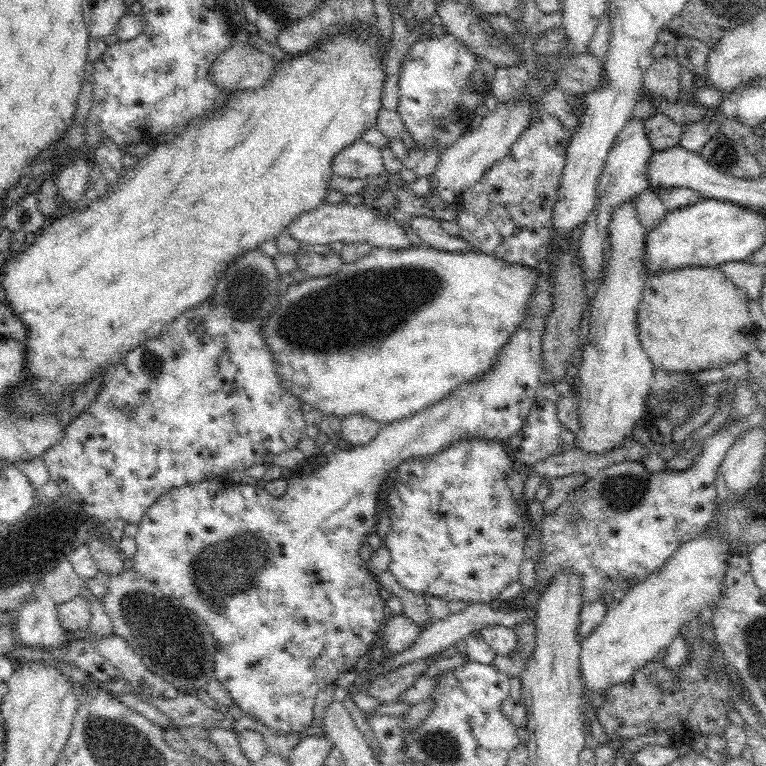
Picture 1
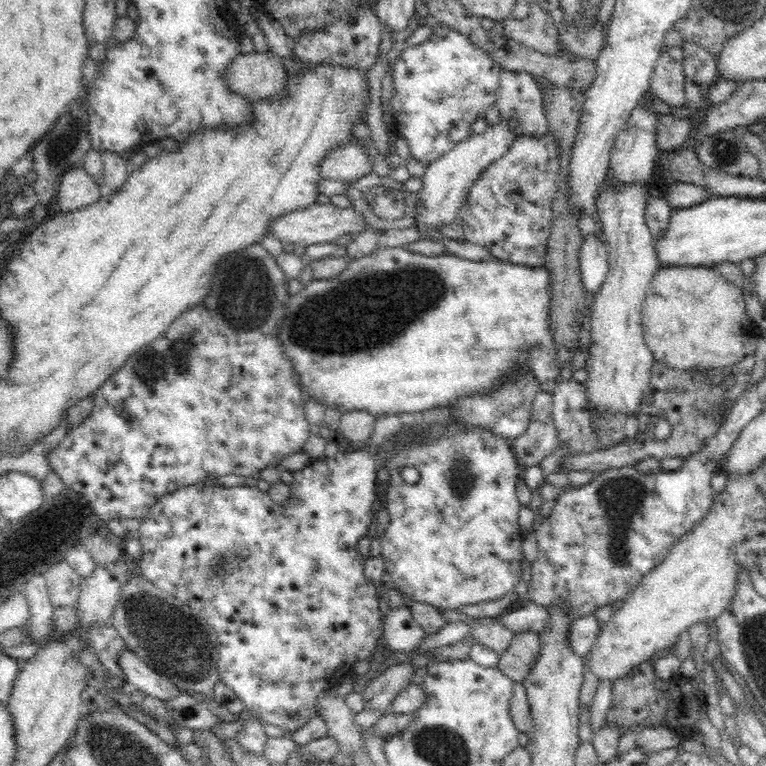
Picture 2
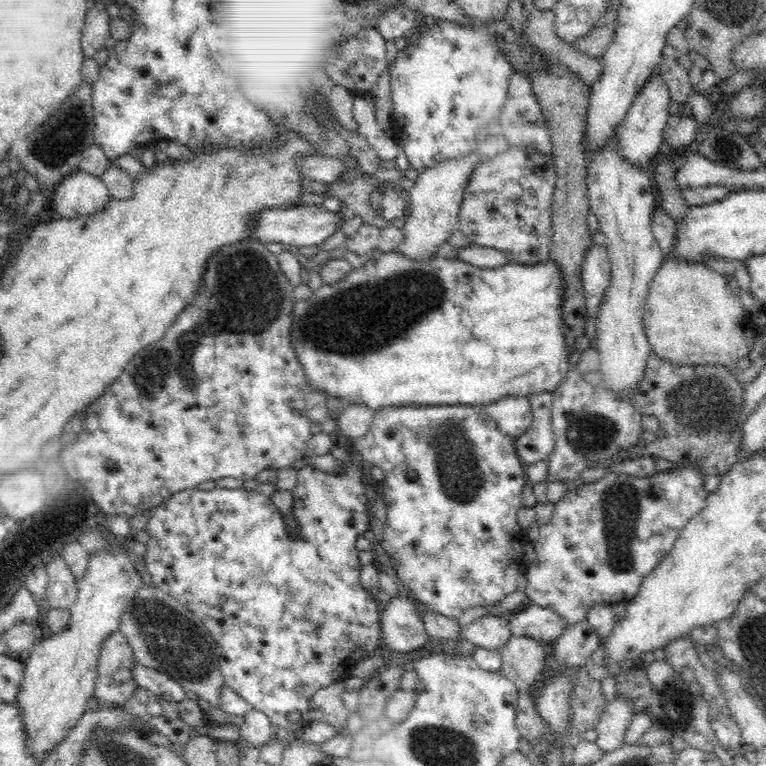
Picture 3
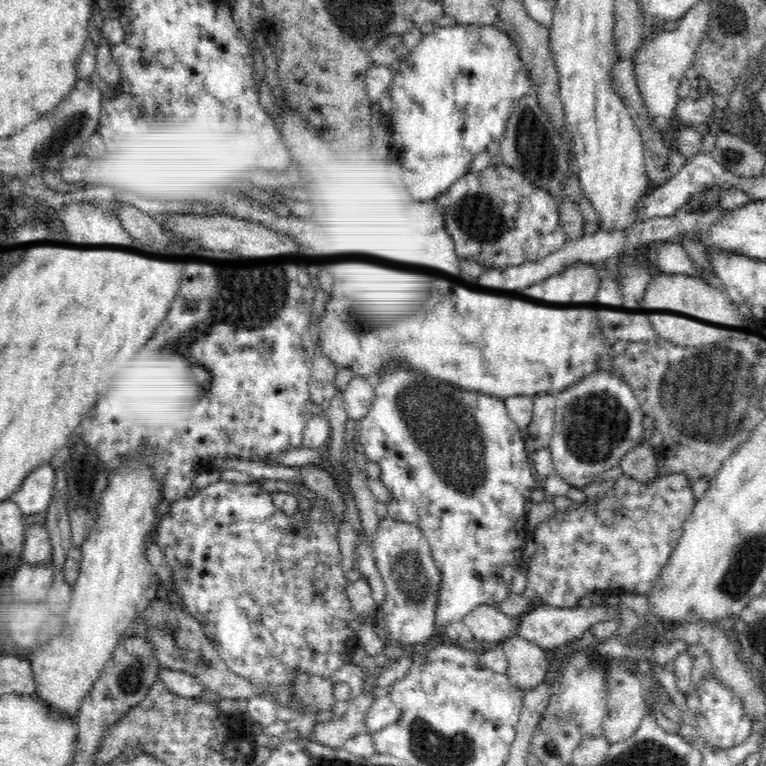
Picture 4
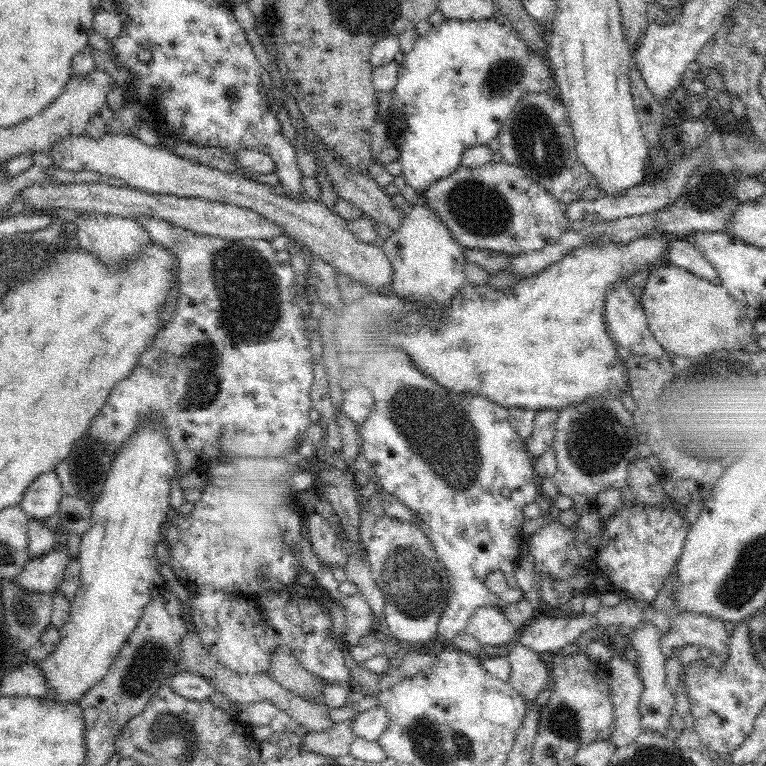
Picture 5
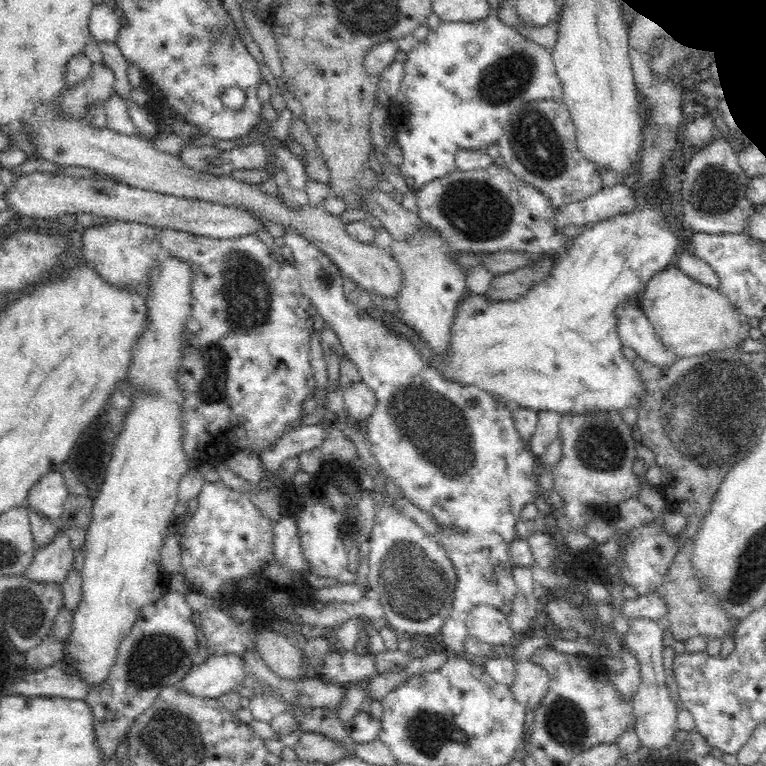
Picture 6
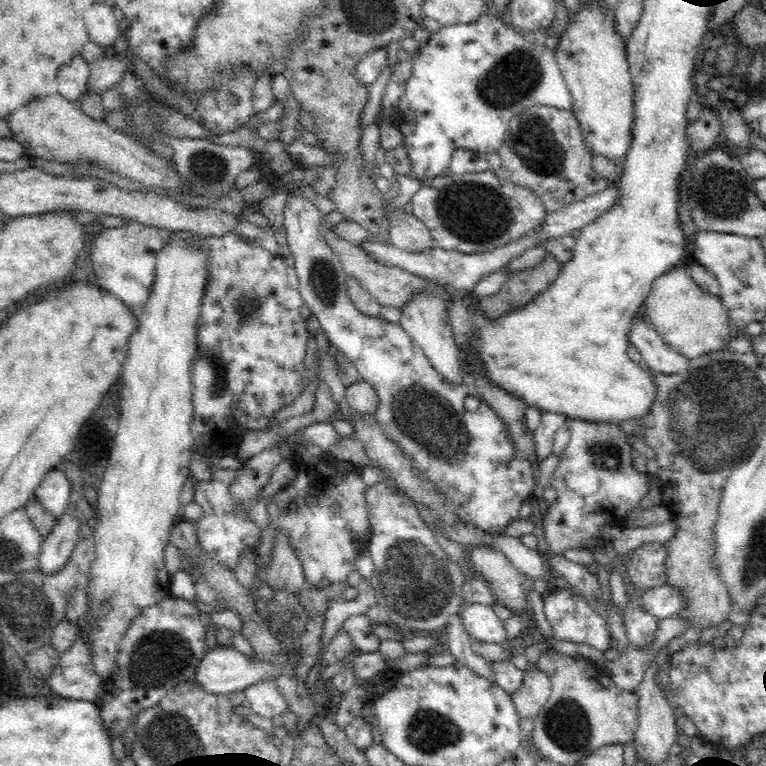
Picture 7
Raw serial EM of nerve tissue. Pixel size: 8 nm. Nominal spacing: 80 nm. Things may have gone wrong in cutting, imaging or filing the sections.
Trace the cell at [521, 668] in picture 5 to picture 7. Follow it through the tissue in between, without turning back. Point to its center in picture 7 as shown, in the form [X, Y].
[529, 700]

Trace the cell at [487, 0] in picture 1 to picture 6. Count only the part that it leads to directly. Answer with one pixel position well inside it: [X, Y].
[457, 0]

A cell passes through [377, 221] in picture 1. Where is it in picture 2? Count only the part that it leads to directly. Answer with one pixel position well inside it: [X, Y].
[319, 224]

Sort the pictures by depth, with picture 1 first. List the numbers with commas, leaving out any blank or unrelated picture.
1, 2, 3, 4, 5, 6, 7

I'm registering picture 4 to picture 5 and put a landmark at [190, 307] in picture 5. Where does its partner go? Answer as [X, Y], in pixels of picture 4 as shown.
[192, 292]

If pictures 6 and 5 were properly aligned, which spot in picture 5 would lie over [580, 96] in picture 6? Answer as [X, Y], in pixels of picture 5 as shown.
[580, 96]

